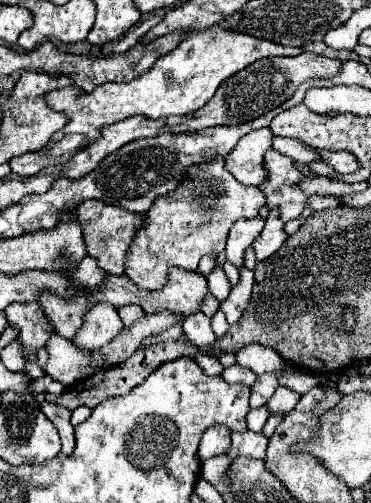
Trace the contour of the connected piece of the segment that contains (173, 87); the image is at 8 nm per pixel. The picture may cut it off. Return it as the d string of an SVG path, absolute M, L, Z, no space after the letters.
M217 24L207 30L199 30L189 34L175 50L161 56L145 74L129 84L101 84L95 92L81 92L77 86L61 88L47 92L47 104L55 112L63 112L69 122L53 134L47 146L59 142L65 134L81 134L87 140L99 136L99 128L103 124L113 124L125 120L135 114L145 114L147 118L161 118L171 114L193 114L215 94L219 84L243 70L245 66L265 58L265 56L297 56L301 48L273 44L269 40L253 38L249 34L233 32L225 28L225 24Z

